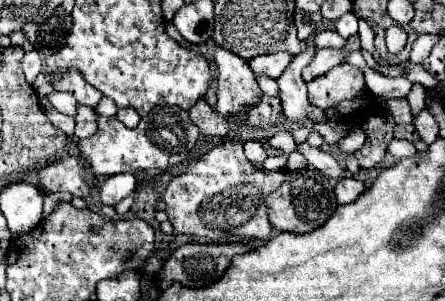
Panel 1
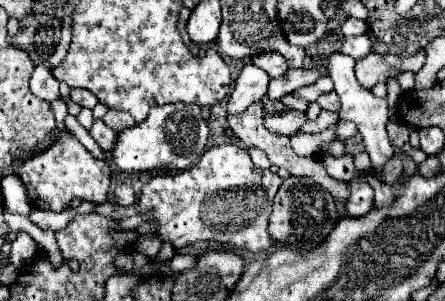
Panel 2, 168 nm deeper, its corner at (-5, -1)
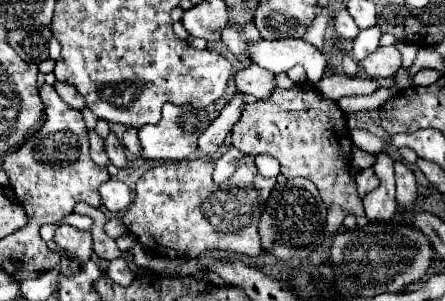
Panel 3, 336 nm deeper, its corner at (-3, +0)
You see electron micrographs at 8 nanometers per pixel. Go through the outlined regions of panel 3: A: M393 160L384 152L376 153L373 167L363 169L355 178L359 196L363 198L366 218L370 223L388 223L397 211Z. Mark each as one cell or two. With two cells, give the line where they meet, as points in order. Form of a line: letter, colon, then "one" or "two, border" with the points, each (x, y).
A: two, border (373, 167), (379, 185), (368, 192), (363, 198)

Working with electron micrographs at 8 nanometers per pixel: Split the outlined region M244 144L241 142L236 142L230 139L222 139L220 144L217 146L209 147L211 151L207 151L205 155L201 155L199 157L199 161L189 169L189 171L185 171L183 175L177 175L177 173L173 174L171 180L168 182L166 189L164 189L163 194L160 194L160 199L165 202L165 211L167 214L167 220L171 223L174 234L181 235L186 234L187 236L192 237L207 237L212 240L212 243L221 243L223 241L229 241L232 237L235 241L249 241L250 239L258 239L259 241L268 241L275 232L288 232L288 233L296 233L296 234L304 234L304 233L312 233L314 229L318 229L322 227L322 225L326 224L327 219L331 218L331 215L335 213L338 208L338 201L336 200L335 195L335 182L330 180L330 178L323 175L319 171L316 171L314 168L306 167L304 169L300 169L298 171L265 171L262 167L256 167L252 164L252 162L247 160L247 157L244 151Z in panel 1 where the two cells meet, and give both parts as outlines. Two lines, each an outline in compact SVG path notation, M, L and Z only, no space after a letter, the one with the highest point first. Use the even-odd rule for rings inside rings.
M222 139L217 146L209 147L205 155L199 157L199 161L185 171L183 175L173 174L160 199L165 202L167 220L171 223L174 234L186 234L192 237L207 237L212 243L229 241L232 237L235 241L249 241L258 239L268 241L275 234L267 215L267 196L276 191L285 180L286 170L265 171L262 167L256 167L247 160L244 144L230 139Z
M314 168L287 171L280 187L267 196L267 215L272 229L275 232L304 234L322 227L338 208L334 186L334 181Z

